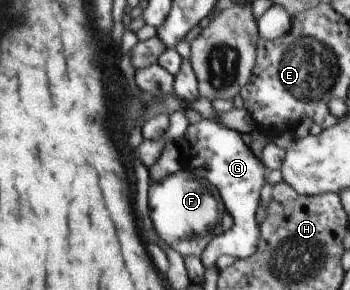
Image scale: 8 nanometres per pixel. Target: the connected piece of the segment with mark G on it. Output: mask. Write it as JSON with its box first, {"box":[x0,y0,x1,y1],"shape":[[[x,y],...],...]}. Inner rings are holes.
{"box":[178,119,267,268],"shape":[[[204,119],[191,124],[186,134],[178,139],[182,169],[189,170],[200,178],[207,178],[218,190],[225,206],[233,216],[233,227],[217,235],[209,242],[200,259],[204,268],[216,267],[221,256],[232,255],[235,259],[245,259],[256,250],[259,227],[256,224],[256,208],[260,188],[264,186],[267,170],[261,160],[250,151],[240,137],[240,133],[228,128],[216,119]]]}

